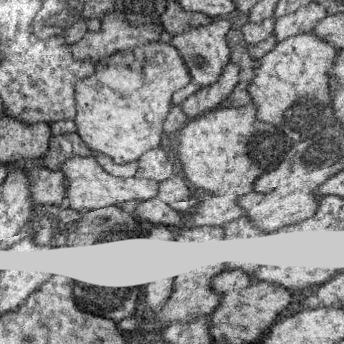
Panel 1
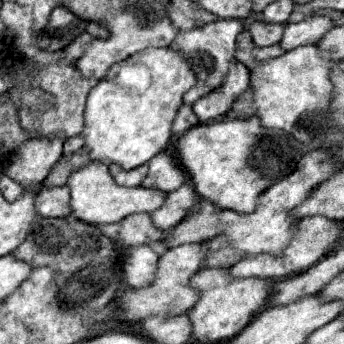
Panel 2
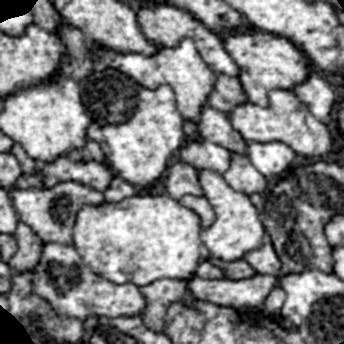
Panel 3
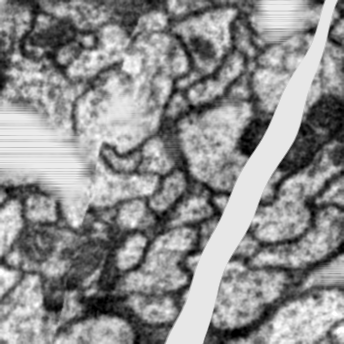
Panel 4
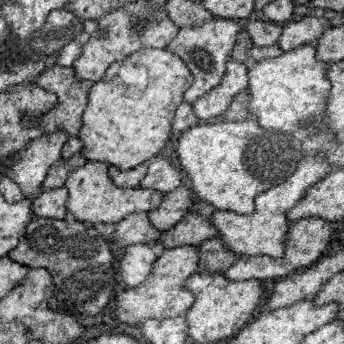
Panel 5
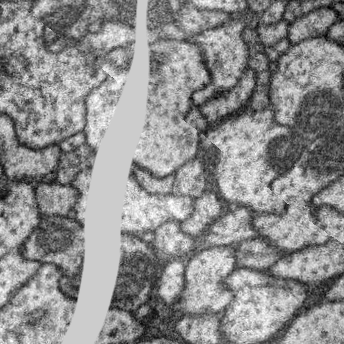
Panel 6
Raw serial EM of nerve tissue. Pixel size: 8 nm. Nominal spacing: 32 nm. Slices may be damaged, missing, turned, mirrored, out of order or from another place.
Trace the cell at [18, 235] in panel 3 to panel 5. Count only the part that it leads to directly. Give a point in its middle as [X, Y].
[186, 14]

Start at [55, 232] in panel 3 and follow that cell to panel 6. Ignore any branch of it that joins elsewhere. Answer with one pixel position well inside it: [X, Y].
[228, 55]

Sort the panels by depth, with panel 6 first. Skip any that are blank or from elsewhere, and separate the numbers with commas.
6, 1, 4, 2, 5, 3

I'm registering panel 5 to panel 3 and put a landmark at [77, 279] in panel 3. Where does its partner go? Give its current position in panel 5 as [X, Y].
[131, 35]

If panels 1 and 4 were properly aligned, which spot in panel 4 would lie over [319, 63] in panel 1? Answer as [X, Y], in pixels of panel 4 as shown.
[340, 62]

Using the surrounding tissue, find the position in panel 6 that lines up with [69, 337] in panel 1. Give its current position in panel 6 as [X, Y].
[54, 330]

